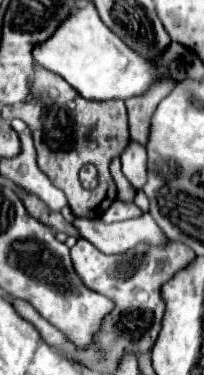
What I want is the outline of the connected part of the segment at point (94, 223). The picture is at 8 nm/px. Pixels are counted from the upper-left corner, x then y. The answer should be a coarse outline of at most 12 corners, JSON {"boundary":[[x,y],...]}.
{"boundary":[[149,212],[105,224],[75,217],[81,235],[105,254],[141,242],[169,242]]}

